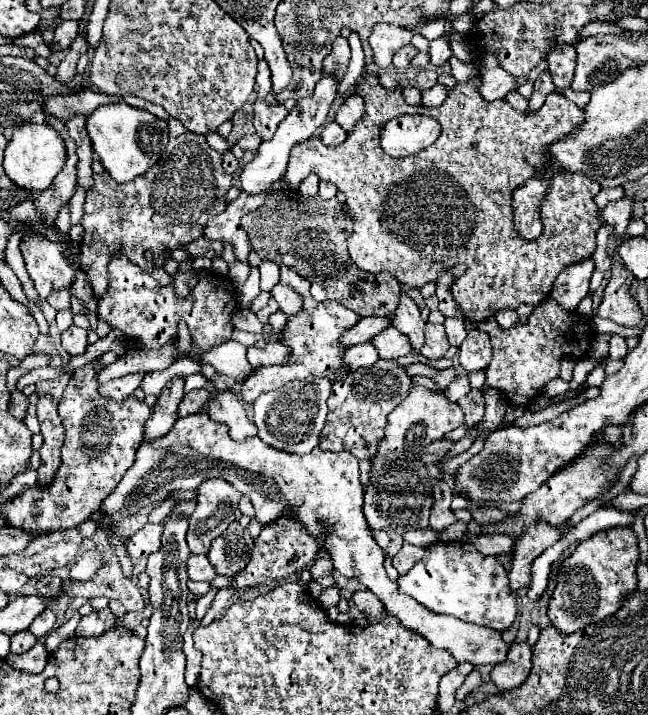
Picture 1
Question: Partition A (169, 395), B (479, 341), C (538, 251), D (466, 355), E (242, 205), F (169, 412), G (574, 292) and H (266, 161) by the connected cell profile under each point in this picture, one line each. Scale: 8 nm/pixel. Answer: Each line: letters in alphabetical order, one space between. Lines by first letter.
A F
B D
C
E
G
H

